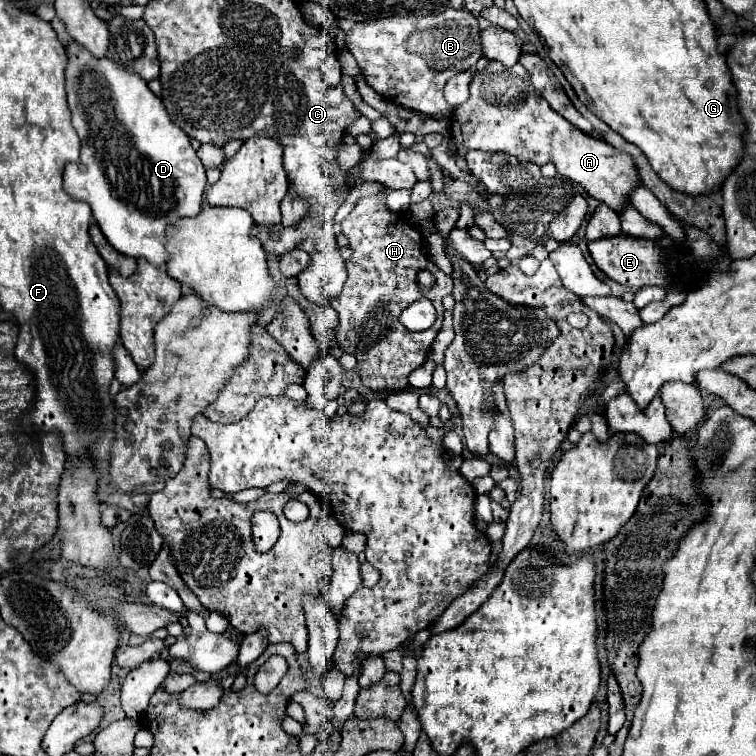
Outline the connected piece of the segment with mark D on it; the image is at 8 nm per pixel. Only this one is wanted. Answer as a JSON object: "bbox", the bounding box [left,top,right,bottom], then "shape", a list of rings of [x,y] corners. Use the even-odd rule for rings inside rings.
{"bbox":[64,43,206,267],"shape":[[[78,43],[66,47],[66,91],[72,111],[72,125],[80,135],[82,153],[80,165],[68,163],[64,169],[64,191],[78,201],[92,207],[92,213],[108,239],[108,243],[126,257],[144,257],[154,267],[168,263],[166,229],[176,225],[182,217],[196,217],[202,211],[202,195],[206,189],[206,171],[196,151],[190,145],[190,137],[176,127],[162,101],[148,89],[146,81],[126,69],[118,67],[112,59],[96,59]]]}

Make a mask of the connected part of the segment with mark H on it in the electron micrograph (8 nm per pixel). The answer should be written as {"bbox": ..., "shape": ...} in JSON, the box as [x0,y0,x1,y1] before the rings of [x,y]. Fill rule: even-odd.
{"bbox":[332,199,452,391],"shape":[[[360,199],[360,203],[354,207],[354,211],[340,223],[340,231],[348,237],[350,241],[350,249],[354,251],[352,257],[348,259],[348,279],[340,291],[340,295],[332,301],[332,307],[338,313],[338,327],[334,329],[336,335],[336,343],[344,353],[352,353],[358,359],[358,375],[362,379],[362,383],[374,391],[404,391],[408,387],[408,375],[410,371],[414,371],[416,367],[420,367],[426,361],[428,349],[432,345],[432,341],[436,339],[438,331],[442,329],[442,319],[444,319],[444,307],[442,307],[442,297],[452,293],[452,283],[450,283],[450,275],[444,275],[436,263],[426,255],[424,251],[424,239],[420,235],[420,231],[412,229],[412,225],[406,224],[406,229],[401,229],[401,216],[388,211],[388,207],[384,205],[382,199]],[[420,269],[428,269],[434,273],[436,277],[436,285],[432,291],[426,293],[426,297],[434,303],[436,307],[436,323],[420,333],[408,331],[402,323],[400,323],[400,313],[414,303],[416,299],[422,297],[418,283],[416,283],[416,273]]]}

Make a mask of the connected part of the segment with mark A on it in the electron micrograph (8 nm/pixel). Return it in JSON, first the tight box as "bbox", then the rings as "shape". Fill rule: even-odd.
{"bbox":[450,61,640,211],"shape":[[[490,61],[480,73],[474,73],[470,89],[470,99],[464,107],[458,107],[462,113],[454,109],[454,115],[450,117],[452,137],[458,137],[458,131],[462,135],[462,141],[456,143],[456,153],[462,159],[466,159],[468,151],[478,149],[486,153],[514,155],[518,161],[530,161],[540,167],[554,163],[560,175],[582,185],[590,197],[616,211],[622,209],[628,201],[628,193],[640,183],[632,157],[610,147],[604,139],[582,133],[560,117],[534,89],[530,75],[520,63],[504,67],[502,63]],[[484,103],[490,105],[490,109],[484,109]]]}

